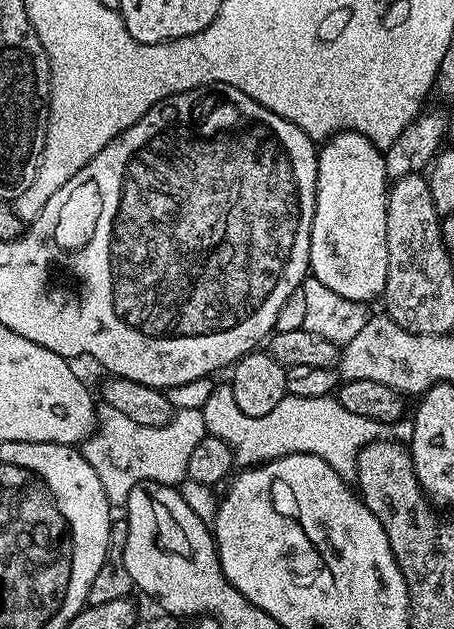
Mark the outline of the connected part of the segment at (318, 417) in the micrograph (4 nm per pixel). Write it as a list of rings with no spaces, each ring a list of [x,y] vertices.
[[[216,385],[212,389],[211,396],[202,407],[204,421],[207,432],[216,437],[220,437],[234,450],[234,458],[242,465],[257,465],[267,463],[270,459],[279,459],[285,455],[295,455],[296,453],[308,453],[328,461],[332,469],[341,479],[350,481],[356,476],[356,461],[360,449],[377,439],[393,439],[399,443],[409,444],[414,428],[414,420],[410,417],[403,417],[394,423],[381,423],[378,419],[359,417],[356,413],[350,413],[340,405],[337,398],[325,395],[324,397],[296,397],[295,395],[285,395],[264,417],[248,417],[248,413],[240,410],[240,405],[236,405],[236,397],[232,397],[232,389],[228,385]]]

